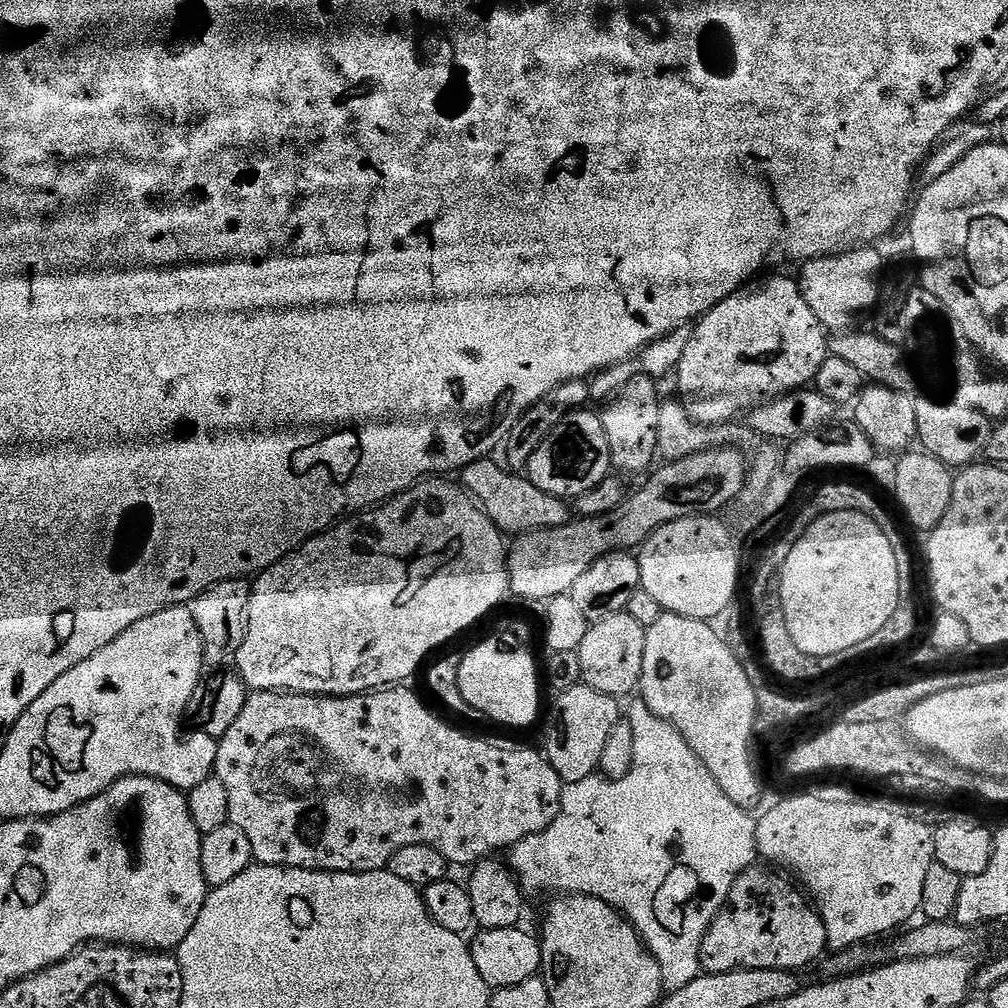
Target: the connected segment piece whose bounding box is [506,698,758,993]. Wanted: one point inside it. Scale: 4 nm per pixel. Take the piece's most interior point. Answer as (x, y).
(663, 845)

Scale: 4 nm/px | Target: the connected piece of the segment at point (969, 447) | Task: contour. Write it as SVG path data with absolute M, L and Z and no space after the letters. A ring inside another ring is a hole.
M928 396L919 397L914 406L914 414L918 417L916 434L923 451L930 453L931 456L937 456L943 464L953 469L959 470L977 463L985 455L988 443L992 440L993 421L987 420L978 410L961 404L955 402L943 404L942 401L931 400Z

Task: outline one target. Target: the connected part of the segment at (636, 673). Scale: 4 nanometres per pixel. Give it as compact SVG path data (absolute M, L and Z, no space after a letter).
M625 610L603 617L589 627L579 650L582 681L602 694L628 698L639 689L642 678L642 658L646 658L646 629L638 626Z

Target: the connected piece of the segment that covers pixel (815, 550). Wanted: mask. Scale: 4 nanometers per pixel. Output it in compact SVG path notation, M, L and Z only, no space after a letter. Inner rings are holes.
M835 512L815 520L802 534L802 538L794 543L794 548L786 554L785 564L782 565L779 574L780 611L783 612L784 621L790 630L790 638L794 638L794 646L798 646L798 650L802 650L811 656L836 655L842 650L857 645L858 642L866 642L866 638L878 633L878 630L893 617L894 610L899 604L899 582L902 579L902 573L900 573L900 560L896 556L899 556L898 549L890 546L890 538L866 514L861 512Z

